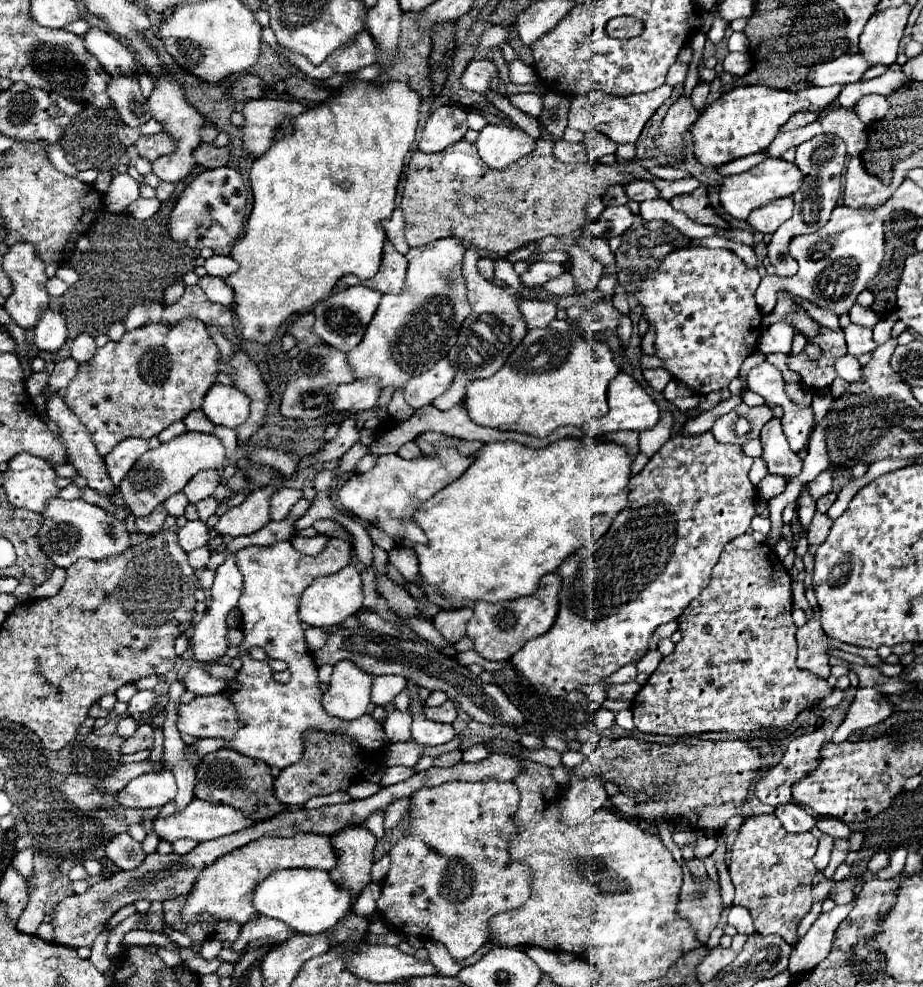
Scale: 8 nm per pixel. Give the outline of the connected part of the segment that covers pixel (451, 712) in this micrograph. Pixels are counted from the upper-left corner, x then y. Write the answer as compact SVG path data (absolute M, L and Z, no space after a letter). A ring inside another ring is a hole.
M449 699L439 707L425 707L425 717L431 719L431 721L453 723L455 721L455 703Z

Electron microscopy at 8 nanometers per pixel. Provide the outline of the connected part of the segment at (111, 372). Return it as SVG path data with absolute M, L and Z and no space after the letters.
M187 319L179 323L151 323L125 333L117 343L109 341L105 347L101 347L87 365L81 365L77 377L69 383L63 401L91 433L97 453L107 455L119 441L127 437L151 439L171 423L181 421L189 411L201 409L207 389L215 383L217 361L219 349L201 321Z

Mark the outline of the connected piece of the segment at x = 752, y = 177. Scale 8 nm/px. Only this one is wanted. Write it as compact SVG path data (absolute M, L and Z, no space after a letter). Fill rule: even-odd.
M767 159L745 173L723 177L723 181L719 185L719 201L725 209L725 213L729 213L737 219L747 219L747 215L753 209L765 205L767 201L793 195L801 187L801 181L803 181L803 173L793 163L787 163L783 159Z

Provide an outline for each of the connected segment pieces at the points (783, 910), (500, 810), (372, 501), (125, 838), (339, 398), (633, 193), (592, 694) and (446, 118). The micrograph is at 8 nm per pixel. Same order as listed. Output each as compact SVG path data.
M773 813L749 817L743 823L729 859L729 873L735 887L733 905L749 909L757 933L777 933L789 945L797 943L797 923L811 909L811 879L815 875L811 859L815 849L817 839L811 833L787 833Z
M449 781L449 783L443 783L443 785L437 785L437 787L431 787L431 789L421 789L417 791L413 797L411 797L411 817L415 819L413 825L411 825L411 833L401 839L391 851L389 851L389 857L391 857L391 869L383 881L383 889L381 889L381 897L377 901L377 911L383 919L387 919L393 927L397 927L399 933L403 935L419 935L419 937L425 937L425 939L433 939L433 941L439 941L447 947L447 951L451 953L453 959L467 959L471 957L487 939L487 921L497 915L497 913L503 913L507 909L515 909L515 907L521 907L529 895L531 895L531 877L529 877L529 867L521 865L521 863L515 863L513 861L513 867L511 867L511 859L509 859L509 853L507 853L507 841L517 833L515 825L513 825L513 813L517 811L519 807L519 789L509 781L509 783L501 783L501 781L479 781L479 783L461 783L461 781Z
M437 445L435 455L423 455L419 459L407 461L399 455L381 455L377 465L367 473L355 473L341 489L339 503L345 511L351 511L359 519L383 529L401 547L415 547L427 543L423 529L413 521L415 511L439 489L455 481L471 465L471 457L459 455L453 445Z
M119 833L105 845L107 857L119 867L119 869L135 869L143 859L145 853L141 849L141 843L135 841L129 833Z
M365 377L361 381L351 381L339 385L335 391L335 411L361 411L373 409L379 399L377 377Z
M641 179L629 181L629 185L625 185L625 193L627 193L629 199L633 199L633 201L637 201L637 203L659 197L657 189L655 189L649 181L641 181Z
M595 683L595 685L585 685L578 688L578 691L583 694L589 695L590 699L593 699L597 705L601 705L607 697L605 697L605 685L601 683Z
M459 105L437 107L435 113L429 117L417 147L423 153L443 151L449 145L455 145L457 141L461 141L465 137L467 129L469 129L467 111L463 111Z

